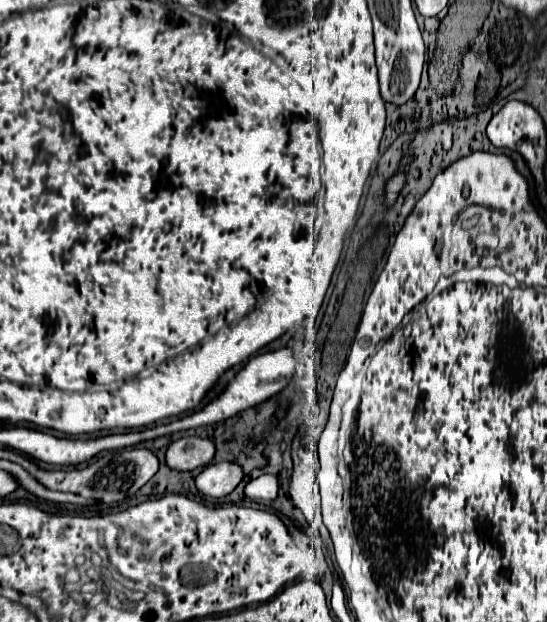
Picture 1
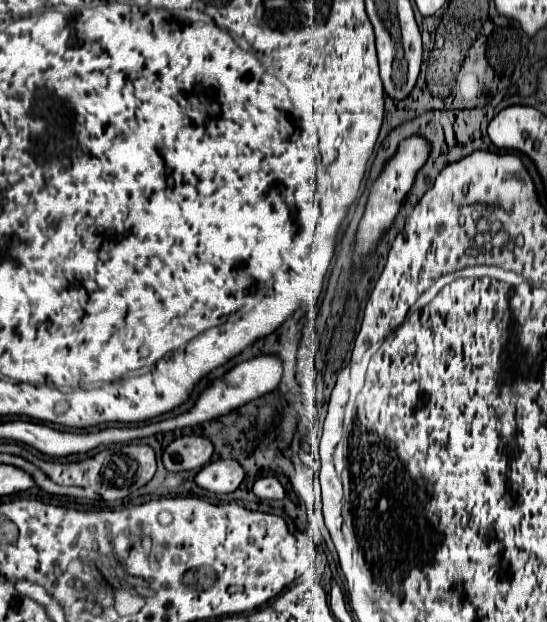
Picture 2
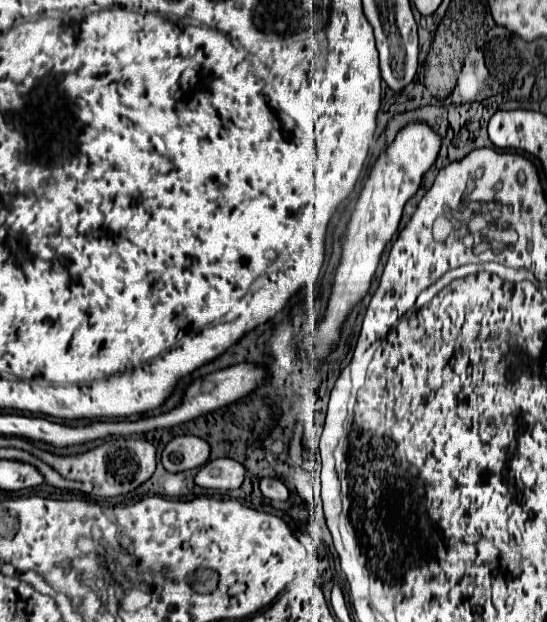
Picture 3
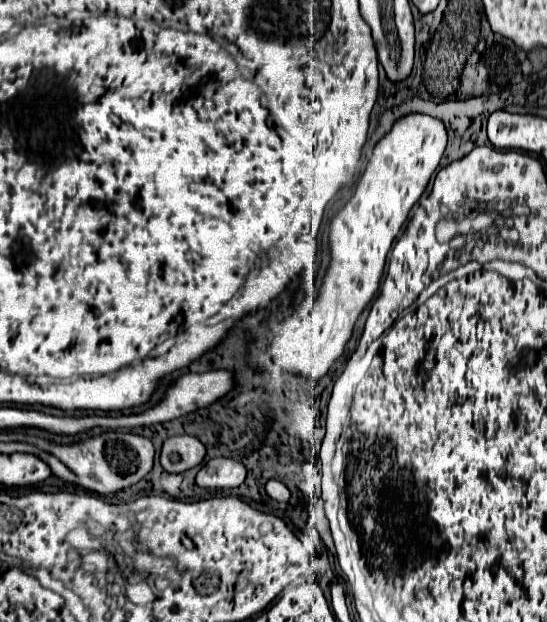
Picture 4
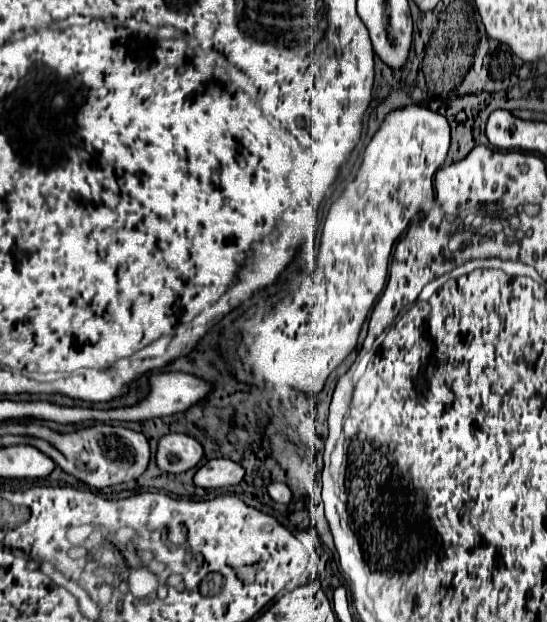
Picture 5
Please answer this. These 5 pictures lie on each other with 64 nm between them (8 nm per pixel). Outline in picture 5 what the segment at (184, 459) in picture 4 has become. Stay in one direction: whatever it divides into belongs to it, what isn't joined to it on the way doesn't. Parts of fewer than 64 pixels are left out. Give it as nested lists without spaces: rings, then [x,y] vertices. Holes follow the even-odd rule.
[[[166,434],[158,442],[156,464],[168,474],[180,474],[194,468],[204,456],[200,442],[186,434]]]

